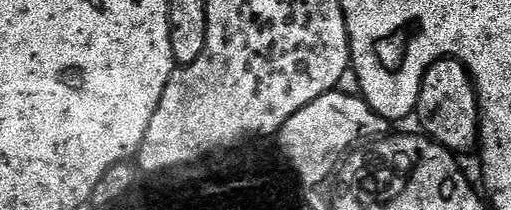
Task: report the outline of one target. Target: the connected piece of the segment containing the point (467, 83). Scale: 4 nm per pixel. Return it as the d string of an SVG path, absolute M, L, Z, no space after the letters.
M444 58L427 68L427 73L419 81L419 99L415 101L414 115L419 116L419 124L423 127L420 129L442 148L456 154L476 151L479 142L479 95L475 93L475 82L467 73L467 67L460 60Z

